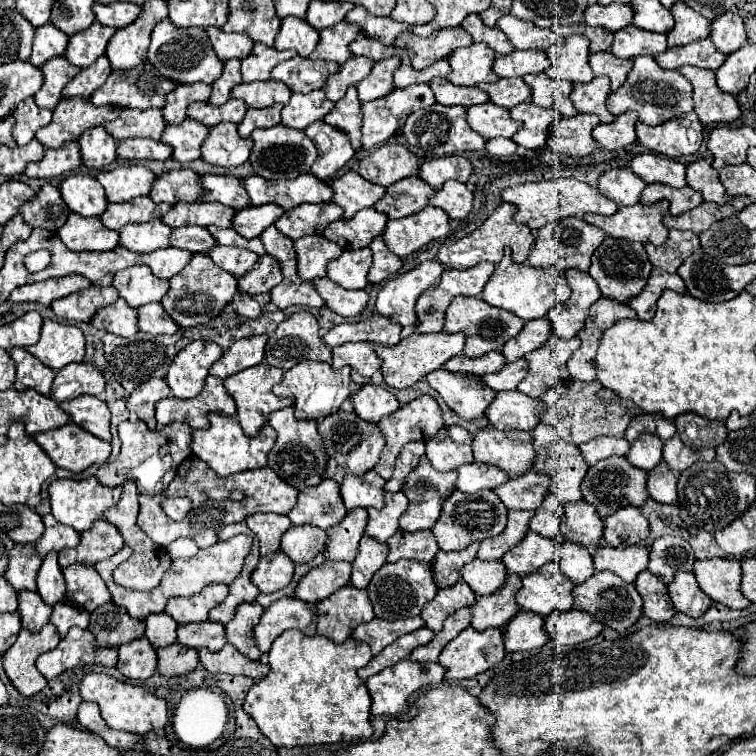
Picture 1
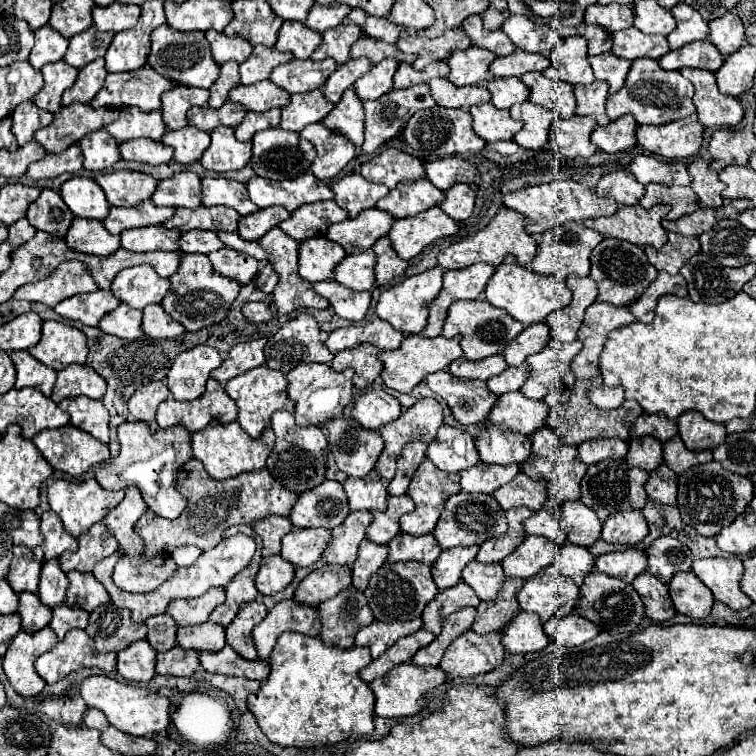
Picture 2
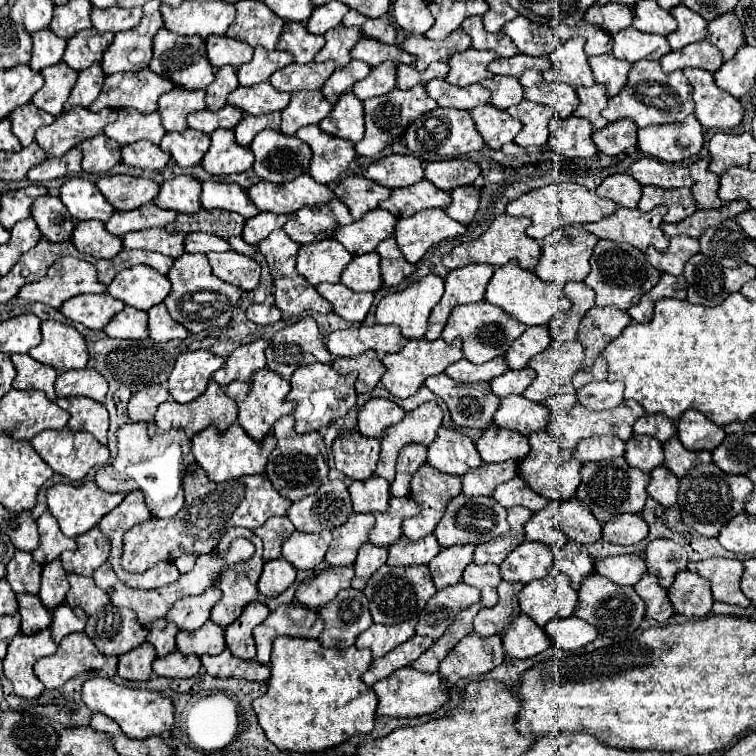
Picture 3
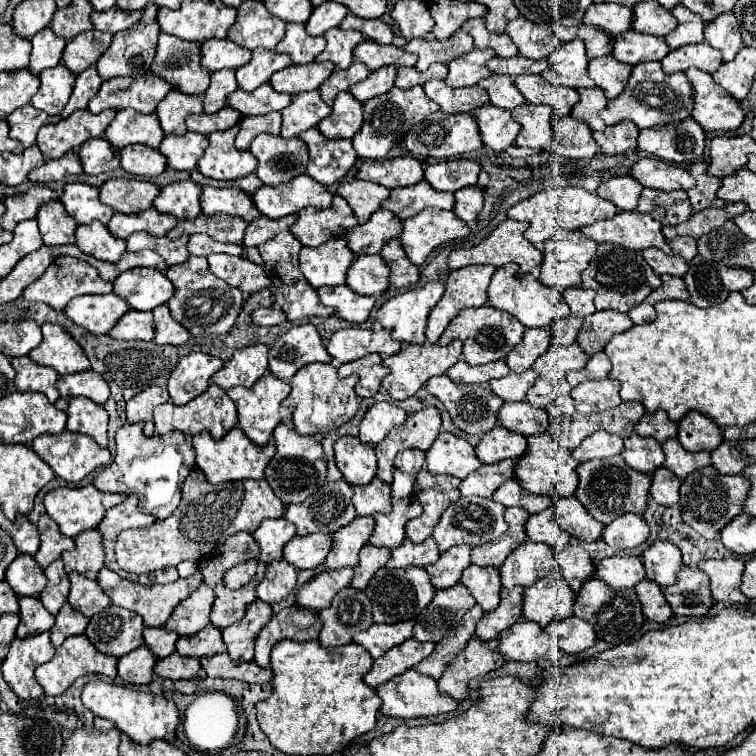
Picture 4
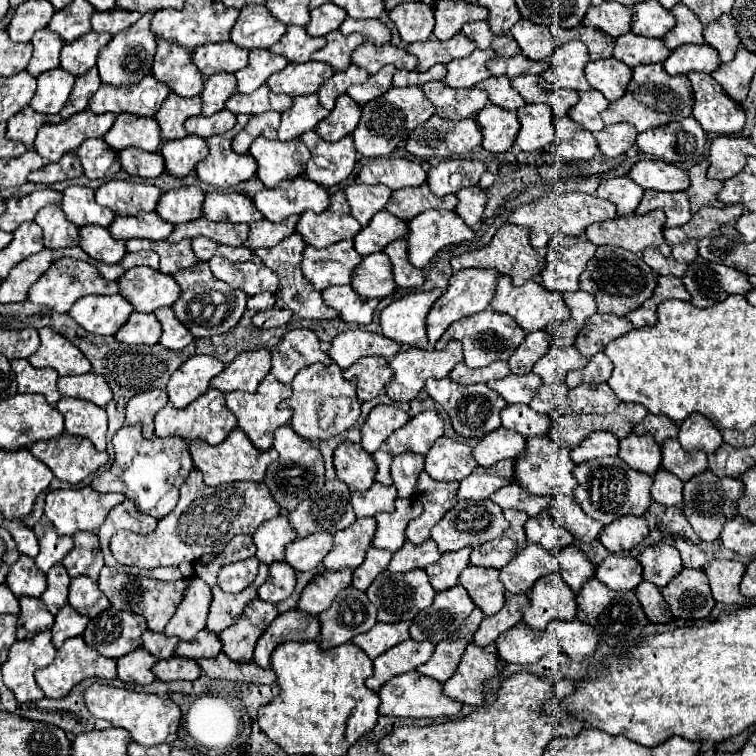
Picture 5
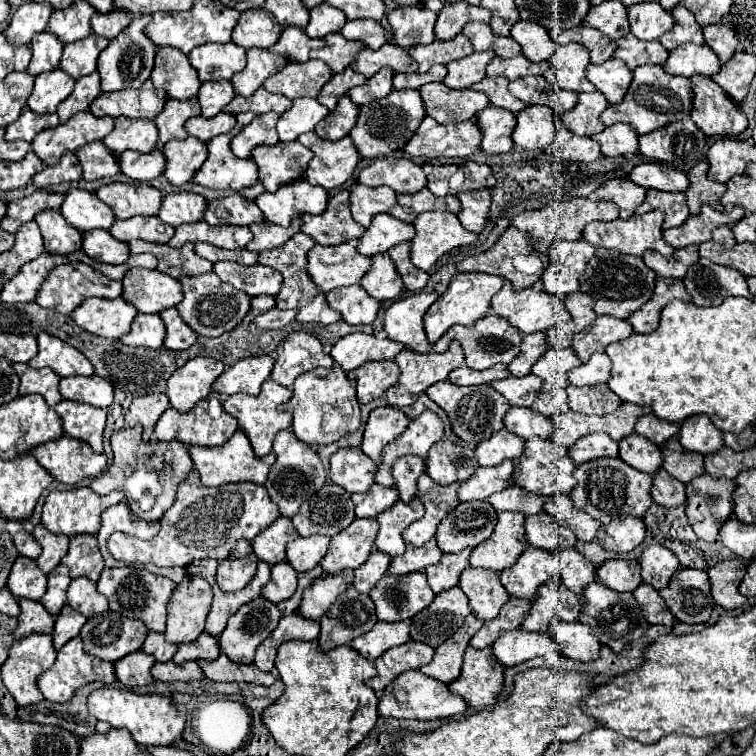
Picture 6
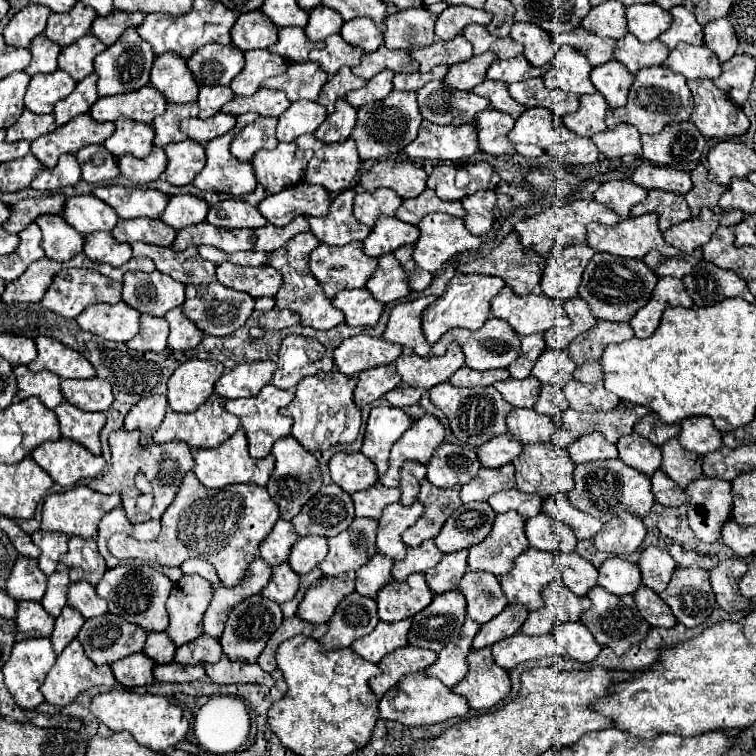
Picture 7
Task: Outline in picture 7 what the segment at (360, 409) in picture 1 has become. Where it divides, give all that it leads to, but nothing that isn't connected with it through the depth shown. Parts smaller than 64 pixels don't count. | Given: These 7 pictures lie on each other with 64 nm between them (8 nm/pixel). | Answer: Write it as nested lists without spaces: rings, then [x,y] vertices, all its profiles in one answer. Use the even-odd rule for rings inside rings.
[[[392,406],[372,408],[370,418],[368,418],[368,426],[364,432],[362,454],[376,464],[380,476],[388,468],[388,454],[390,454],[392,444],[410,426],[412,426],[412,418],[400,408],[392,408]]]

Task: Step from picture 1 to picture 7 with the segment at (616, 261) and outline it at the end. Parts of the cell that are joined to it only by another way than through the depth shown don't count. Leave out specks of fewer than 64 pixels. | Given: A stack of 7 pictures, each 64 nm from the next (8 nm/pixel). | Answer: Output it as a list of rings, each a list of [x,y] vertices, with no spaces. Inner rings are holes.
[[[598,252],[584,270],[578,294],[590,304],[596,320],[628,322],[650,300],[656,282],[656,274],[642,260]]]

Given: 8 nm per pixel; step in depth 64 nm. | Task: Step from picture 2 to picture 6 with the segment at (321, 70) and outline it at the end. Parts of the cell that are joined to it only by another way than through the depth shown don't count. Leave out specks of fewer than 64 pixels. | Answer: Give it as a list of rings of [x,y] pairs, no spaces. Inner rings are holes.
[[[308,60],[304,64],[288,62],[284,70],[280,70],[264,82],[264,88],[274,94],[284,94],[290,100],[302,96],[316,98],[330,78],[332,70],[320,60]]]

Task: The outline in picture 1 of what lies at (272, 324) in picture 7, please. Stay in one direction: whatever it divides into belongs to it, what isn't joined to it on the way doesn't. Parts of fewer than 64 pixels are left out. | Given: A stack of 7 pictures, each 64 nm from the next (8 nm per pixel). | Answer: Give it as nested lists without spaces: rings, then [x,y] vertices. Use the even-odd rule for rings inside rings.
[[[238,294],[234,296],[230,302],[228,302],[236,314],[244,316],[244,318],[258,318],[262,314],[260,310],[260,304],[252,298],[252,296],[246,296],[246,294]]]

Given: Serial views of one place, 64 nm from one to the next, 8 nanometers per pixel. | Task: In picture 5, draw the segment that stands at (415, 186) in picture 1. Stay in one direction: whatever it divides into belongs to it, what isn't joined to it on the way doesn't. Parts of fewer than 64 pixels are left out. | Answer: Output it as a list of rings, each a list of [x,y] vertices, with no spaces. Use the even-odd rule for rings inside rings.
[[[420,184],[416,188],[402,188],[392,192],[392,200],[388,200],[386,210],[398,216],[400,220],[408,222],[414,216],[418,216],[424,210],[436,208],[436,210],[456,210],[456,196],[436,196],[430,192],[428,184]]]

